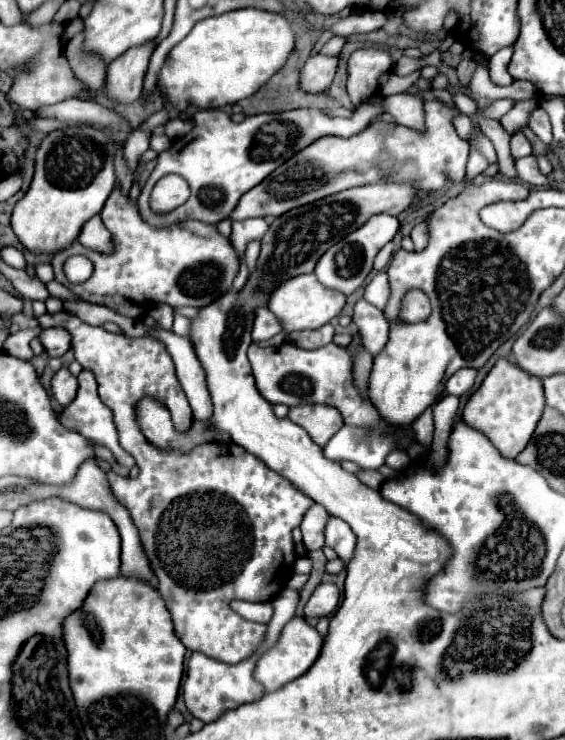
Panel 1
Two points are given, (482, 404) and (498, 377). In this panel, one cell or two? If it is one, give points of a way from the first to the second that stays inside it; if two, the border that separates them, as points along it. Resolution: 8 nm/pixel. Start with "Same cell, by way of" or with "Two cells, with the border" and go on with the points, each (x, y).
Same cell, by way of (492, 391)

